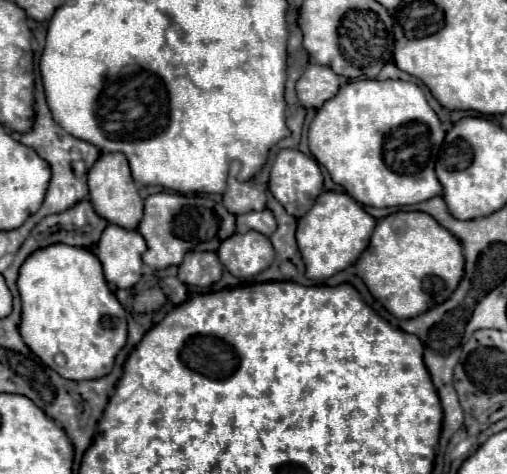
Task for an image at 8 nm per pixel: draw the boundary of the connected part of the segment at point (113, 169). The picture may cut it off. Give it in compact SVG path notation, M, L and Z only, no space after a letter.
M102 153L100 159L88 171L88 187L90 187L92 207L100 217L104 217L108 223L120 225L124 229L138 227L138 223L142 219L142 199L132 181L128 161L122 153Z

